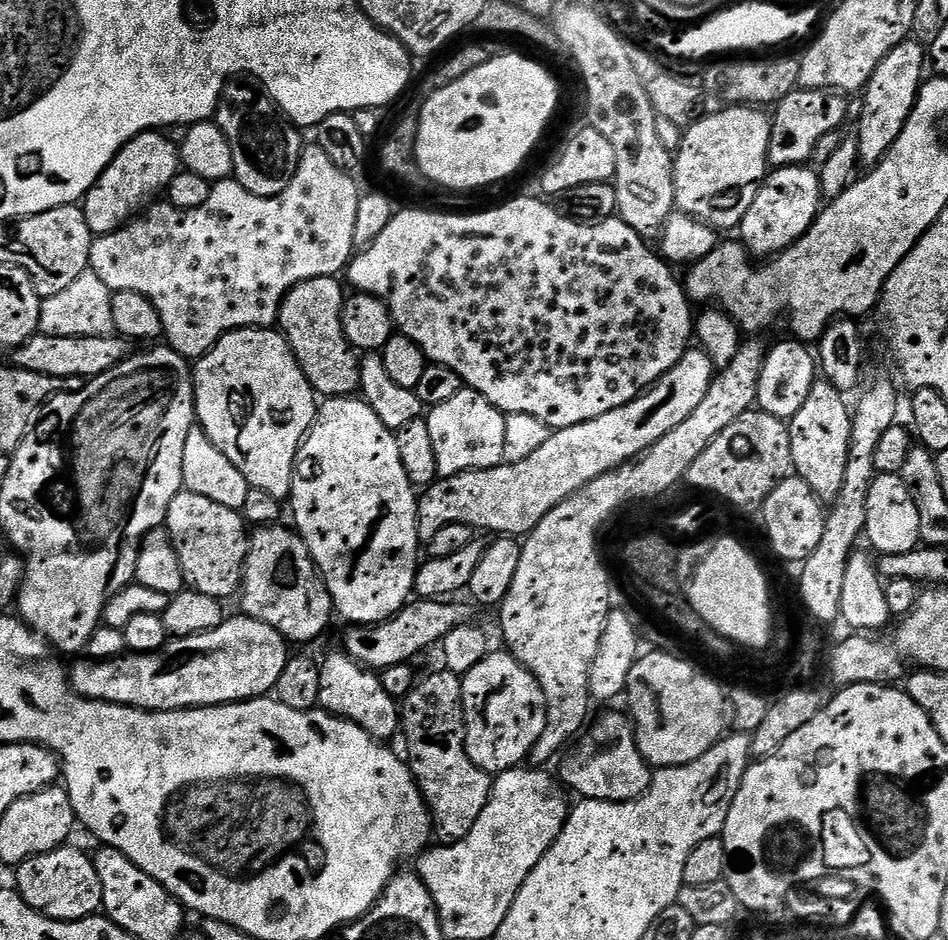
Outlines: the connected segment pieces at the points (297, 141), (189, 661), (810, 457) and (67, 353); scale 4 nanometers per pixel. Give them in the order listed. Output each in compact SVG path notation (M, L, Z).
M236 82L223 85L220 102L214 109L214 122L226 134L230 150L234 150L235 180L250 190L250 194L277 196L290 186L306 140L300 137L301 129L284 115L271 95L256 88L239 88Z
M243 614L229 615L214 630L169 639L157 652L137 652L114 660L76 658L70 664L70 683L82 698L120 704L123 708L143 708L145 712L178 712L186 708L211 708L217 704L235 704L241 700L264 698L275 689L290 655L289 641L274 626Z
M817 379L810 390L802 410L787 421L790 434L790 454L795 475L801 476L814 490L822 502L836 499L838 490L842 490L842 478L846 474L846 458L850 450L852 433L852 412L846 401L845 393L839 392L829 380Z
M37 334L11 353L11 363L22 370L46 374L54 378L91 378L118 366L133 355L133 341L119 334L110 336L45 336Z

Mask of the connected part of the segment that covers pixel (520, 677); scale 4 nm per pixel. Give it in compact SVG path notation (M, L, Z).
M507 650L489 651L480 662L468 673L462 676L462 706L464 707L464 745L466 746L466 754L470 754L470 762L474 762L474 766L478 766L483 772L489 774L499 774L510 770L511 768L523 765L525 761L532 755L532 748L538 742L538 738L542 734L548 715L544 709L544 695L542 694L538 682L532 676L530 670L523 668L516 659L512 657L511 652Z

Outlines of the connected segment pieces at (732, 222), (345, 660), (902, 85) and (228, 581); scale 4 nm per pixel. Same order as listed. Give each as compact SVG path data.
M724 106L720 111L683 129L684 137L680 149L674 154L672 166L677 209L717 230L739 229L742 218L746 218L746 210L750 210L750 202L754 202L756 191L770 168L768 147L771 129L769 113L756 106Z
M337 650L325 658L324 664L319 665L320 670L320 703L319 707L325 712L330 712L341 720L349 720L351 724L357 724L366 734L370 734L374 740L381 742L391 741L391 736L401 731L402 712L398 707L397 701L393 700L386 690L382 690L382 682L379 675L373 669L365 668L364 665L348 657L347 652Z
M909 38L878 64L871 75L870 82L864 89L861 98L862 106L858 118L858 130L855 129L858 146L858 164L865 169L872 169L885 156L886 150L897 141L898 134L909 120L916 104L917 94L924 81L924 64L926 68L926 50L919 41Z
M181 490L170 502L166 527L174 542L174 550L178 550L178 562L182 562L185 585L191 591L210 594L210 598L221 602L227 601L227 596L235 597L239 593L244 578L244 563L248 557L250 532L237 509L218 506L218 502L202 498L202 494Z

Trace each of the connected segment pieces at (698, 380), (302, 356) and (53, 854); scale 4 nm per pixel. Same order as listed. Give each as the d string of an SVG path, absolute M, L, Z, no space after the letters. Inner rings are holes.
M699 346L689 347L687 352L682 354L682 358L674 365L666 374L662 374L662 378L658 378L656 383L651 388L635 396L630 402L626 402L626 406L618 406L618 410L610 410L610 414L602 414L598 418L590 418L586 422L582 422L578 426L570 426L569 428L555 429L546 438L546 442L542 442L542 446L538 446L538 450L534 450L534 454L530 454L521 460L513 460L487 468L486 470L474 470L473 472L463 472L462 474L454 474L453 476L446 476L437 478L433 484L428 485L419 493L418 503L416 505L416 521L418 522L418 534L421 541L426 542L430 538L434 538L434 534L438 534L438 530L442 530L442 526L450 526L451 524L465 524L474 530L485 528L488 532L496 532L492 534L499 534L504 538L523 538L528 533L534 530L534 526L538 526L538 522L542 522L542 518L554 507L558 506L566 498L570 498L582 486L586 486L590 482L594 482L594 478L598 478L602 474L606 474L610 470L614 470L618 466L625 464L628 460L635 460L636 457L641 456L650 446L654 446L654 442L658 442L658 438L663 438L664 435L670 434L670 430L674 430L674 426L678 426L682 422L686 422L686 418L690 418L695 408L698 407L698 402L702 402L702 398L706 398L706 390L712 384L714 375L714 365L709 356L704 352L703 348Z
M334 276L310 278L291 288L280 307L279 331L320 398L352 396L360 386L360 356L346 338L346 330L342 330L346 291L340 282Z
M72 847L55 848L46 854L38 854L14 868L15 891L35 912L51 920L85 920L87 916L97 915L102 908L102 882L92 864L92 856Z

